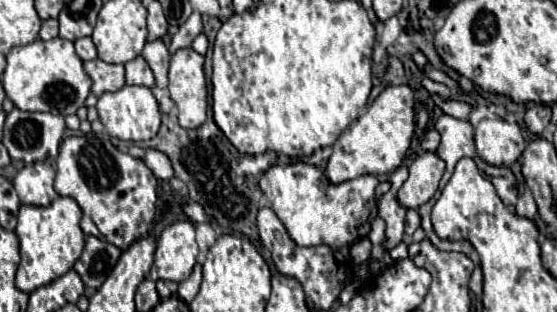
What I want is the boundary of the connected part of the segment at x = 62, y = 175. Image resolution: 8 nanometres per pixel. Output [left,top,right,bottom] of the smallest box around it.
[53,135,157,251]

